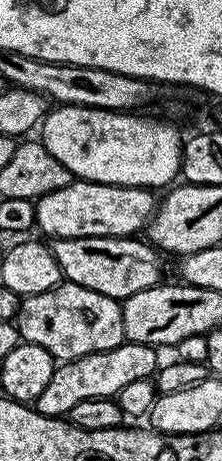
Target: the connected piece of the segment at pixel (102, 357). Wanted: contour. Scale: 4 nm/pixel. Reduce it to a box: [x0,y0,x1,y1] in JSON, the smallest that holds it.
[33,341,161,418]

